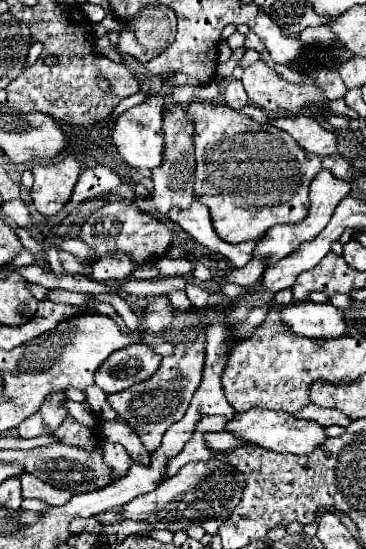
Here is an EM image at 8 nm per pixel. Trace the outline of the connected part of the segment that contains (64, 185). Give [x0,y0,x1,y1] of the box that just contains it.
[30,155,80,215]

